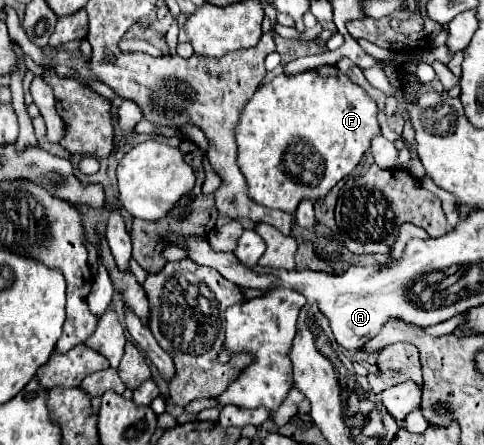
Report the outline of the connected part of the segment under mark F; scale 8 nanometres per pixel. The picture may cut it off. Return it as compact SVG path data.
M321 66L295 76L279 74L255 92L237 124L239 166L249 182L249 196L267 208L285 212L295 212L301 200L317 202L325 198L341 178L355 170L371 140L379 134L375 100L335 66Z

